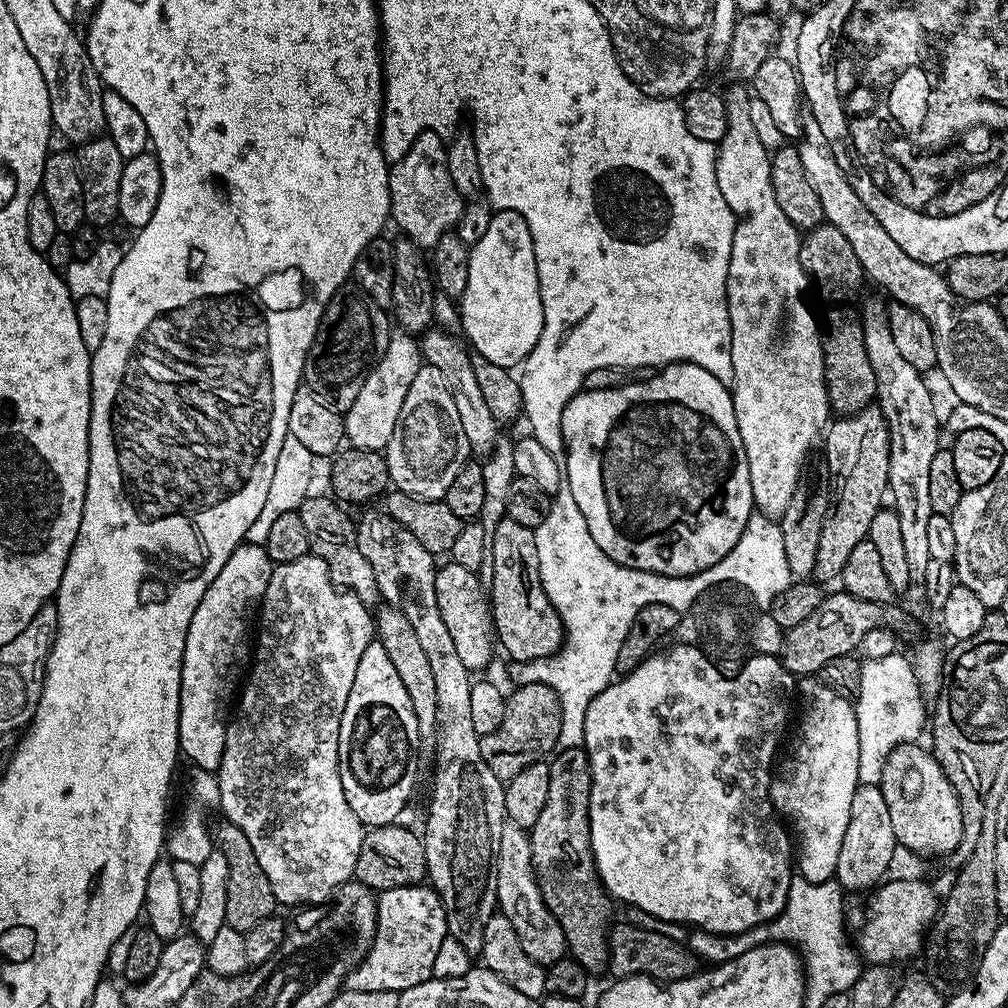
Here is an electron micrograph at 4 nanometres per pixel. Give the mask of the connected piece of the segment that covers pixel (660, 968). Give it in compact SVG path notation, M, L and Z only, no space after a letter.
M636 924L611 925L608 933L608 967L613 977L650 976L661 982L685 980L698 971L698 957L679 940L671 940L663 930L639 928Z

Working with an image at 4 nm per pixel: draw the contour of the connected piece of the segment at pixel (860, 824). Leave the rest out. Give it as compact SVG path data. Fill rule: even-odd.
M861 784L854 794L854 802L850 802L850 826L846 826L846 838L842 838L842 850L838 850L834 879L844 890L871 889L889 875L888 867L895 852L898 852L898 845L894 838L894 826L890 826L890 810L886 810L882 790L877 785Z

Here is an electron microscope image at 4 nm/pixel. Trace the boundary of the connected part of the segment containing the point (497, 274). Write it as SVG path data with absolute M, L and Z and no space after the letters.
M493 211L492 221L486 229L486 234L482 234L482 238L478 238L478 242L471 245L468 265L470 278L466 278L466 290L458 298L459 331L479 359L490 362L494 366L515 369L515 364L516 367L523 365L524 359L532 353L534 346L538 346L538 338L544 329L544 311L538 282L534 238L530 234L530 226L526 218L522 218L522 214L517 212Z

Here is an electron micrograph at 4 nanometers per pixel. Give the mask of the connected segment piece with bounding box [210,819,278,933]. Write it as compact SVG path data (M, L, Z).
M221 819L219 823L216 829L214 827L211 829L210 835L214 841L215 851L220 852L222 858L226 858L228 877L224 923L227 927L245 933L258 926L262 918L271 916L277 911L276 895L270 886L270 878L266 878L262 866L258 866L258 858L254 855L246 834L242 834L242 830L238 830L238 826L234 826L228 820Z

